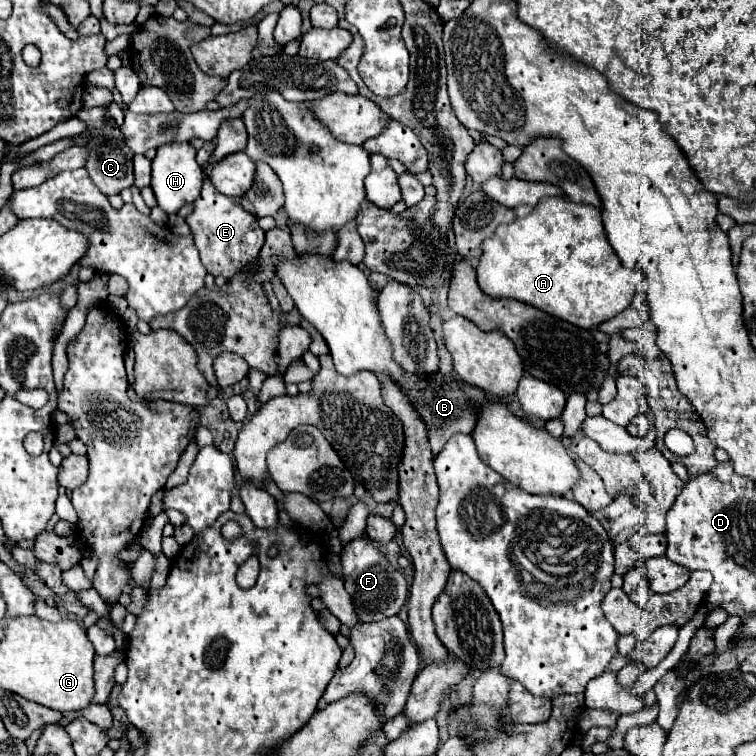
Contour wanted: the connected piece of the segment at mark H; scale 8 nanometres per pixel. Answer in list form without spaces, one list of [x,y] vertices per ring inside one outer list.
[[[165,144],[157,150],[153,158],[153,172],[151,172],[151,188],[157,198],[157,206],[165,210],[165,214],[177,214],[179,208],[187,202],[195,202],[201,184],[203,184],[203,168],[195,160],[195,148],[191,144]]]

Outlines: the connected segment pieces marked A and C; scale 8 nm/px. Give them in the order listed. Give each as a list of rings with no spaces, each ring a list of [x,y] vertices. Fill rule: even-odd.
[[[561,196],[545,198],[529,216],[517,218],[511,224],[501,224],[497,232],[483,242],[483,254],[477,264],[479,288],[489,298],[509,298],[531,304],[579,328],[599,326],[629,308],[641,280],[643,276],[637,270],[625,268],[621,260],[617,262],[617,254],[605,236],[601,212],[593,206],[577,204]]]
[[[81,108],[77,114],[79,120],[87,124],[87,130],[83,132],[87,144],[87,162],[85,168],[89,172],[89,178],[103,194],[119,194],[123,188],[133,186],[133,152],[129,150],[121,128],[115,124],[115,120],[109,116],[107,108]]]

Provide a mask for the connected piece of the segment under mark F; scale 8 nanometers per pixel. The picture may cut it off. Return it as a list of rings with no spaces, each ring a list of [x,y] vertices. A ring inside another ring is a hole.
[[[367,538],[351,540],[341,552],[343,582],[347,594],[353,598],[353,606],[359,622],[379,622],[401,610],[407,596],[407,582],[401,572],[397,572],[385,558],[385,554],[375,548]]]

